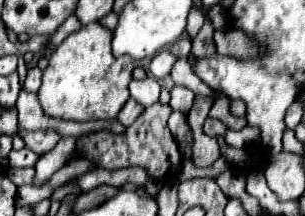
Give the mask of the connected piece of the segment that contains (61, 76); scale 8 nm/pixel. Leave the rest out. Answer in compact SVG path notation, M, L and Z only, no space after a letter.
M98 23L84 25L56 47L48 69L42 73L38 101L44 115L64 121L98 121L116 119L128 101L128 83L132 81L132 59L112 57L112 31Z

